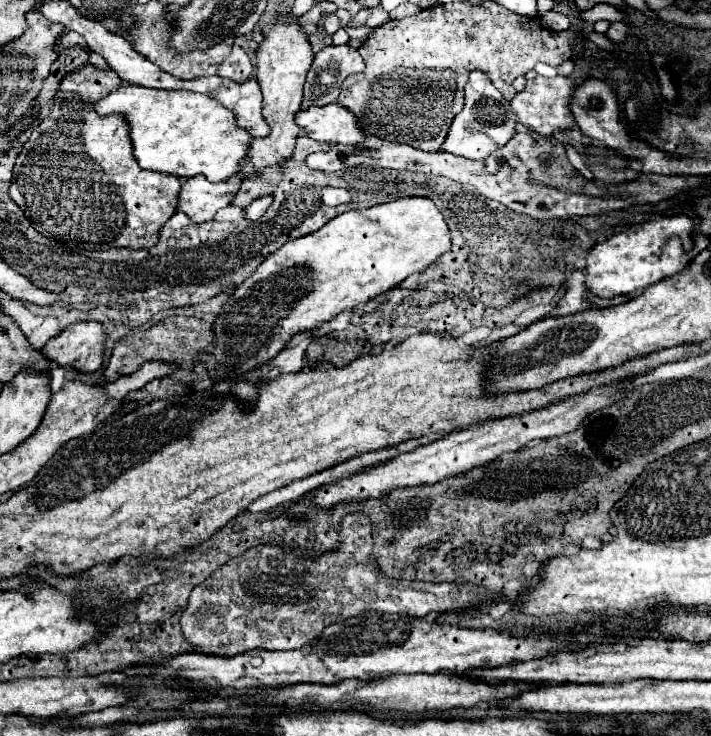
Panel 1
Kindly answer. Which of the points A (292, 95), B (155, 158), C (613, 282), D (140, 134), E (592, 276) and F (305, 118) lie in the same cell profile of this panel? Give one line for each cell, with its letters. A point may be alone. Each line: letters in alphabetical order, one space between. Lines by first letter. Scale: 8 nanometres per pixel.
A
B D
C E
F

